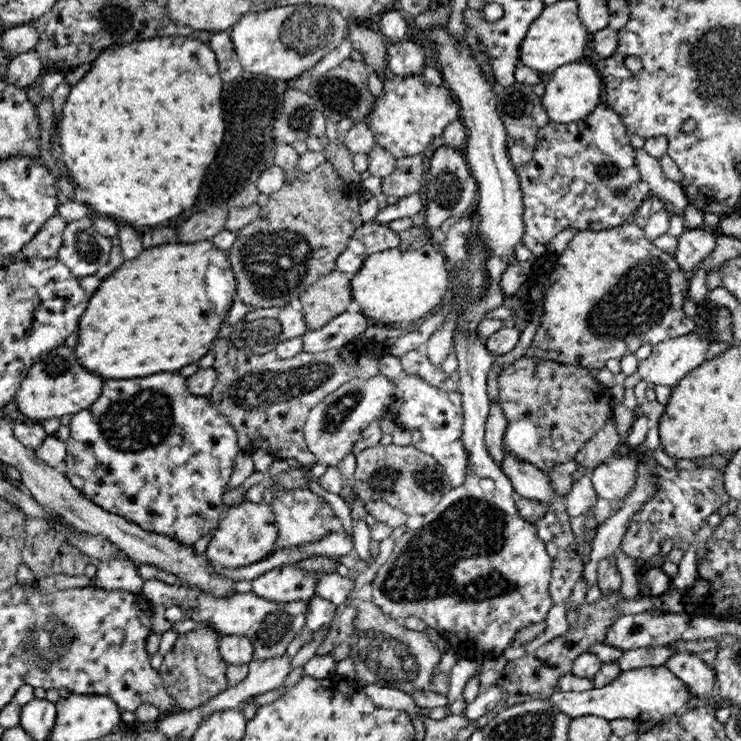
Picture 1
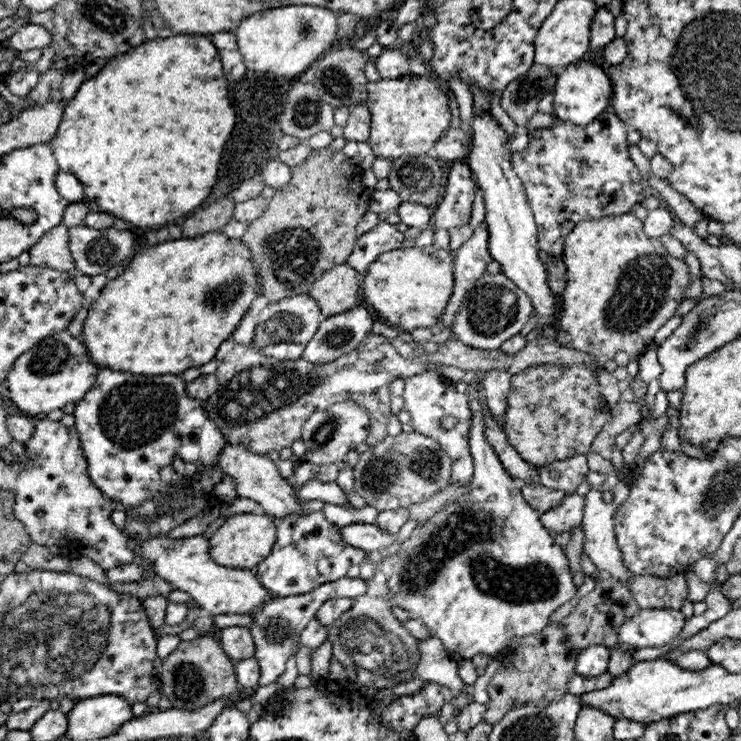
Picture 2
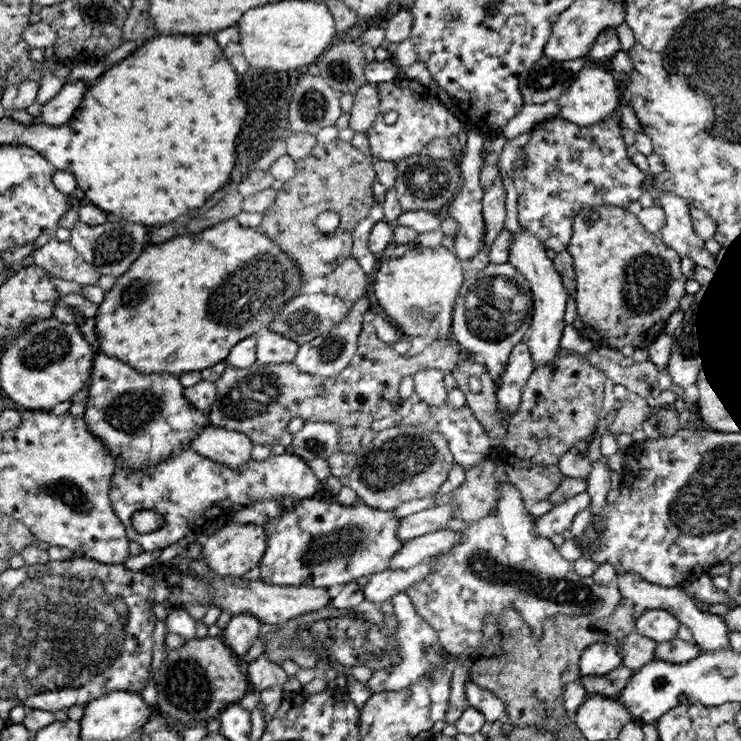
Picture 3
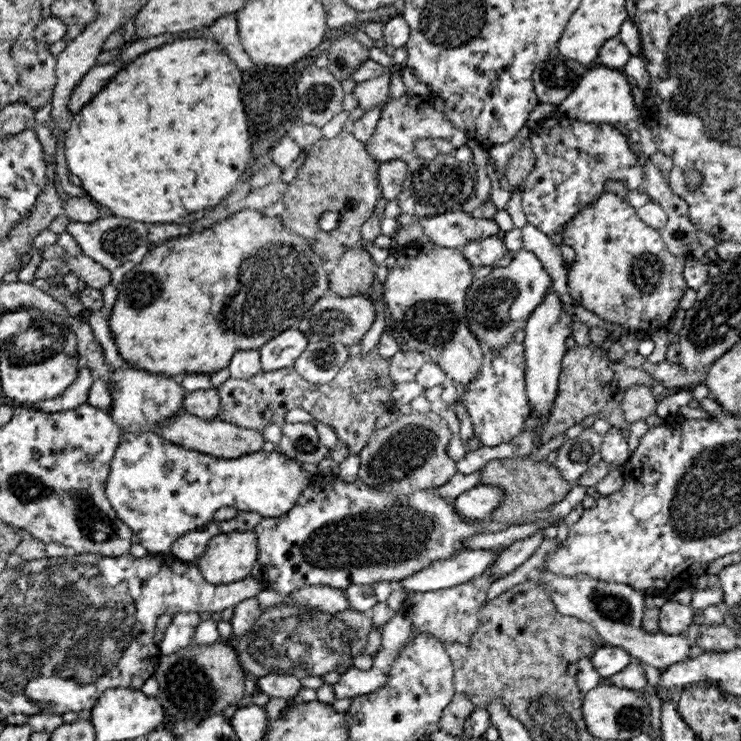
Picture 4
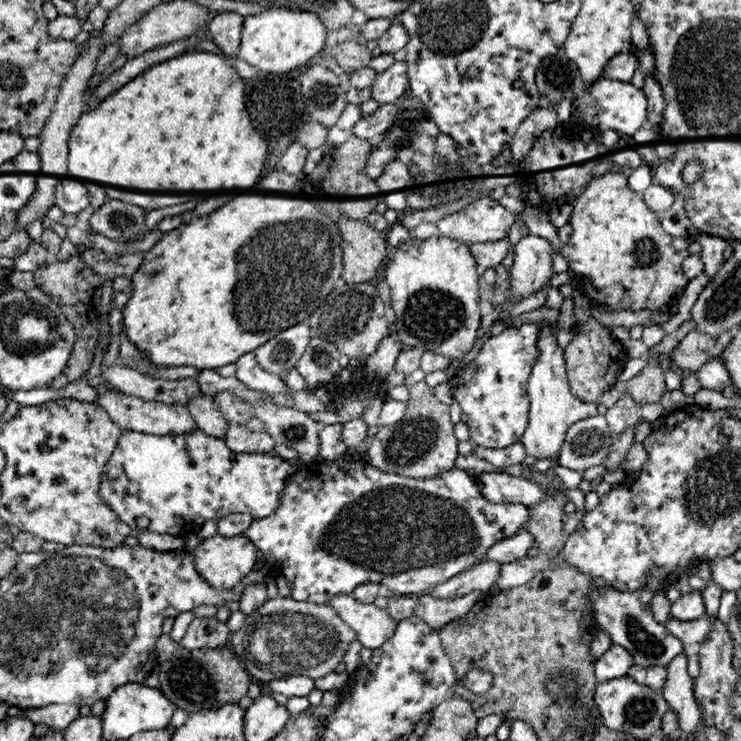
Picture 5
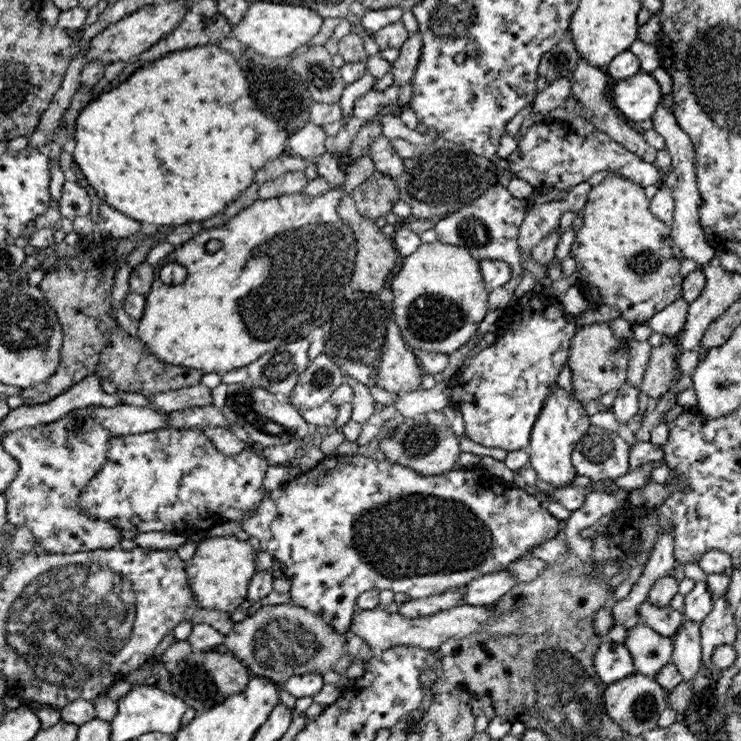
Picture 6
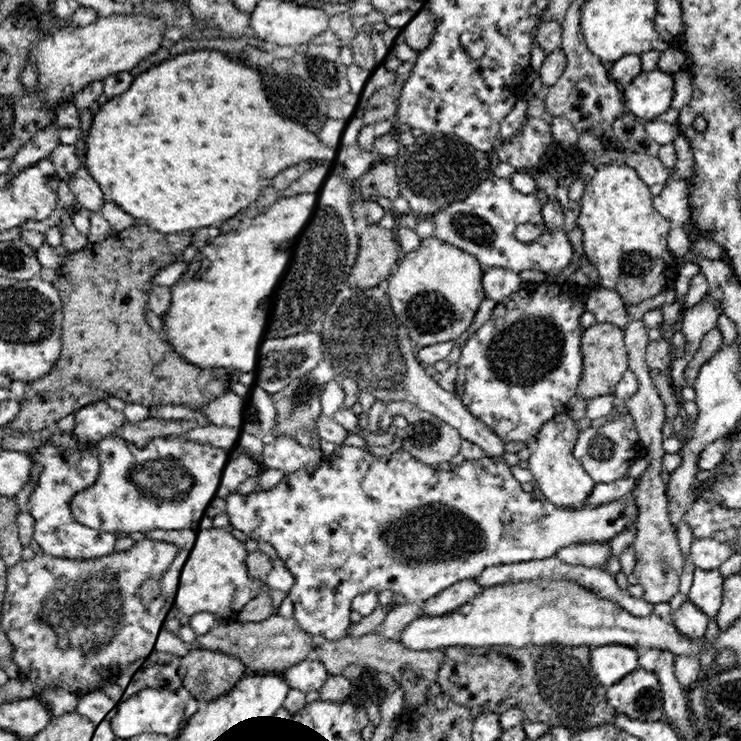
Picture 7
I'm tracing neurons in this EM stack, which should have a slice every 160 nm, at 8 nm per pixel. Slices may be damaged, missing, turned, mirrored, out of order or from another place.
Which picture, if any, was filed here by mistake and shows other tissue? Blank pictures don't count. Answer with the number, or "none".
none

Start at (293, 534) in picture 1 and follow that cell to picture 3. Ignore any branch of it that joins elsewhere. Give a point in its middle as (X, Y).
(226, 447)

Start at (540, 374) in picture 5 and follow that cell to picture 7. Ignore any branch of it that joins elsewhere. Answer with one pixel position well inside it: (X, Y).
(564, 483)

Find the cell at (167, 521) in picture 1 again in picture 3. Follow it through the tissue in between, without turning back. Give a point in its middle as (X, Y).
(143, 418)

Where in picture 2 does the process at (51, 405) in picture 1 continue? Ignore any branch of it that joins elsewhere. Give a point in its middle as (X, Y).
(58, 371)

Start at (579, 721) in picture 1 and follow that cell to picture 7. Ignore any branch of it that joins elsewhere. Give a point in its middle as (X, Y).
(640, 695)

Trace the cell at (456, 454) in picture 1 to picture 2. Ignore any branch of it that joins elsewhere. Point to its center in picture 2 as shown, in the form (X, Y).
(437, 410)

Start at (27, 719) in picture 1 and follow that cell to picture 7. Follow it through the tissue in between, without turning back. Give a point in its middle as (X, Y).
(100, 737)

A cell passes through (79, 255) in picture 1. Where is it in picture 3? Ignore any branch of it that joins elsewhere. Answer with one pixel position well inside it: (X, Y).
(111, 248)

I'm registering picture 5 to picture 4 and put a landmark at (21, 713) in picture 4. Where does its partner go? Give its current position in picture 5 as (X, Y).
(21, 710)

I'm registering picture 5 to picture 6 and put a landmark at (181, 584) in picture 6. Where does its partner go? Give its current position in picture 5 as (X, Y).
(181, 581)

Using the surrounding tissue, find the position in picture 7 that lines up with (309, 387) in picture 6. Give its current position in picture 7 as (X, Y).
(298, 382)

